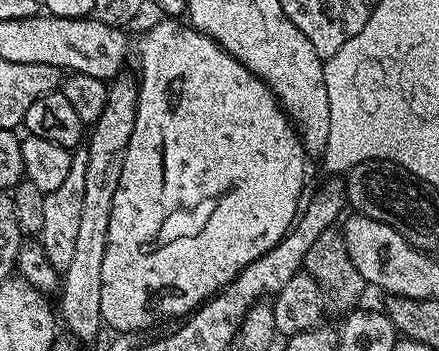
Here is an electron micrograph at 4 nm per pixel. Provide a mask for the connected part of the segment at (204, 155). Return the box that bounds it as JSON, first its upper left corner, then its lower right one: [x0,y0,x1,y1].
[100,19,306,335]

